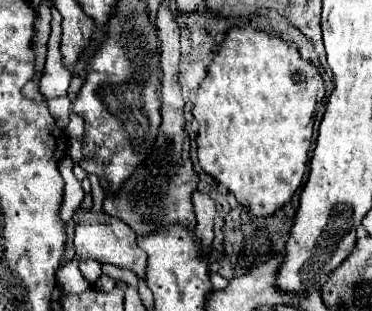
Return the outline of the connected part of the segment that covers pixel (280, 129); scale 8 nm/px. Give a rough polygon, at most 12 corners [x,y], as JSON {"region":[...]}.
{"region":[[232,28],[196,90],[202,170],[252,216],[304,178],[324,80]]}

